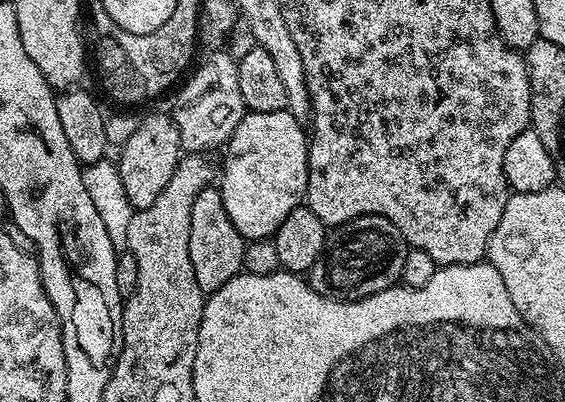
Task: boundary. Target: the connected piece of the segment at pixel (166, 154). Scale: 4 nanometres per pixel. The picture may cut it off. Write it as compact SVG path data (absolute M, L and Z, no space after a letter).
M166 111L151 112L140 119L137 130L118 149L119 160L117 167L121 186L124 187L125 198L131 203L132 209L138 210L153 206L157 194L173 178L173 170L177 170L181 149L179 147L179 135L174 120Z

